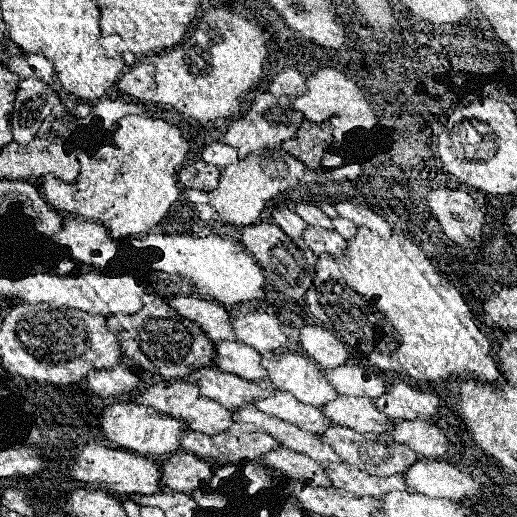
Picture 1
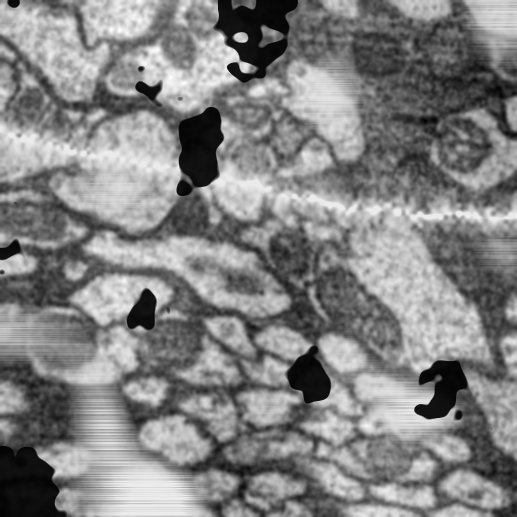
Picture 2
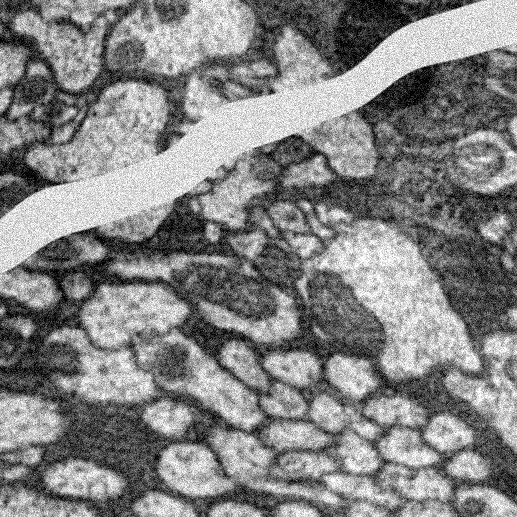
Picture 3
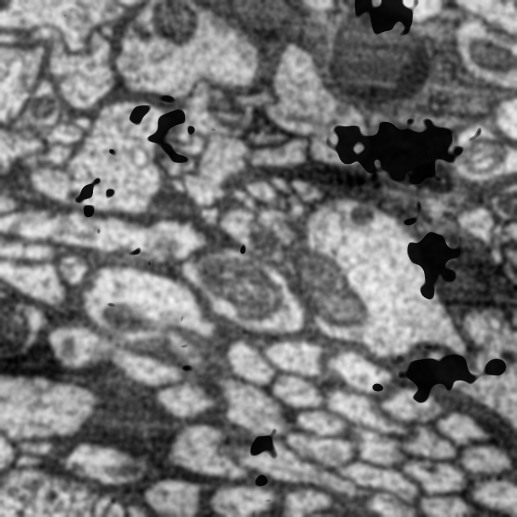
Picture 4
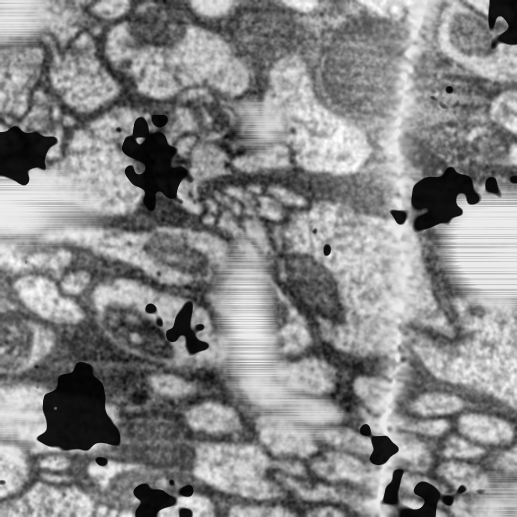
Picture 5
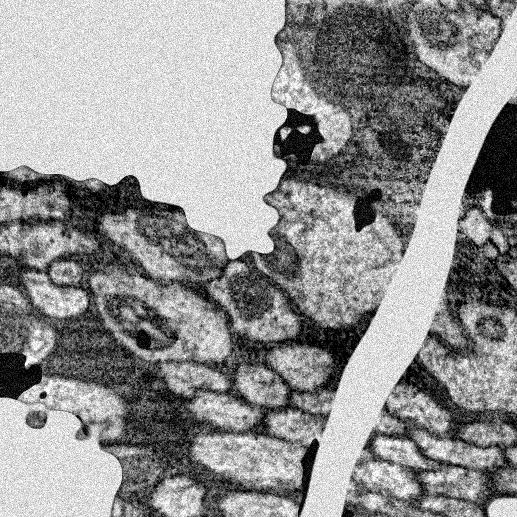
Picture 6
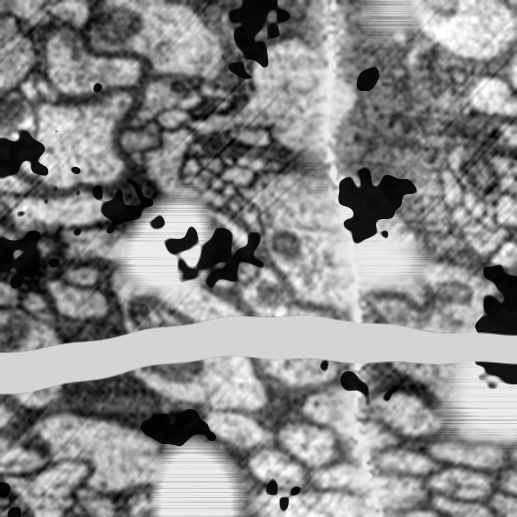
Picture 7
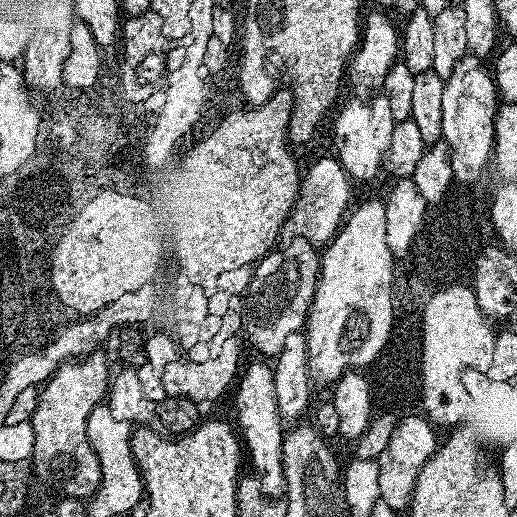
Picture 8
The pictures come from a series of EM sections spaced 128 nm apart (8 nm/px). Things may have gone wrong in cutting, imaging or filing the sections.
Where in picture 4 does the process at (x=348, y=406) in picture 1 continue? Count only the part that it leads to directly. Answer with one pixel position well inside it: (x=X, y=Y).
(x=423, y=442)

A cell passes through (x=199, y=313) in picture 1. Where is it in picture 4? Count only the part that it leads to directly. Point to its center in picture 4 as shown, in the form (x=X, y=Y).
(x=247, y=362)

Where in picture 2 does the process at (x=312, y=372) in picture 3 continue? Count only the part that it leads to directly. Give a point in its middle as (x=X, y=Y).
(x=278, y=337)

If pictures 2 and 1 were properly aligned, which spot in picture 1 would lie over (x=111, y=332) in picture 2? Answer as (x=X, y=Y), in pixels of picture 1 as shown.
(x=101, y=331)

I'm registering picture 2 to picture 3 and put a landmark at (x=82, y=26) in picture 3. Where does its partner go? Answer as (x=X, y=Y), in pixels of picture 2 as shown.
(x=79, y=43)

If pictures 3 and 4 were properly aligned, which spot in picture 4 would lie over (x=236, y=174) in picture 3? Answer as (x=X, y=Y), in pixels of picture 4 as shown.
(x=229, y=156)

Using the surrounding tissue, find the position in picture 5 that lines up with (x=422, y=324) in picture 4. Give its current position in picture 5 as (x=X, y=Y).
(x=421, y=315)

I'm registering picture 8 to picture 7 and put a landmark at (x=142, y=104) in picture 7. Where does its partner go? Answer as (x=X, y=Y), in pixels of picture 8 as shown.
(x=140, y=407)

